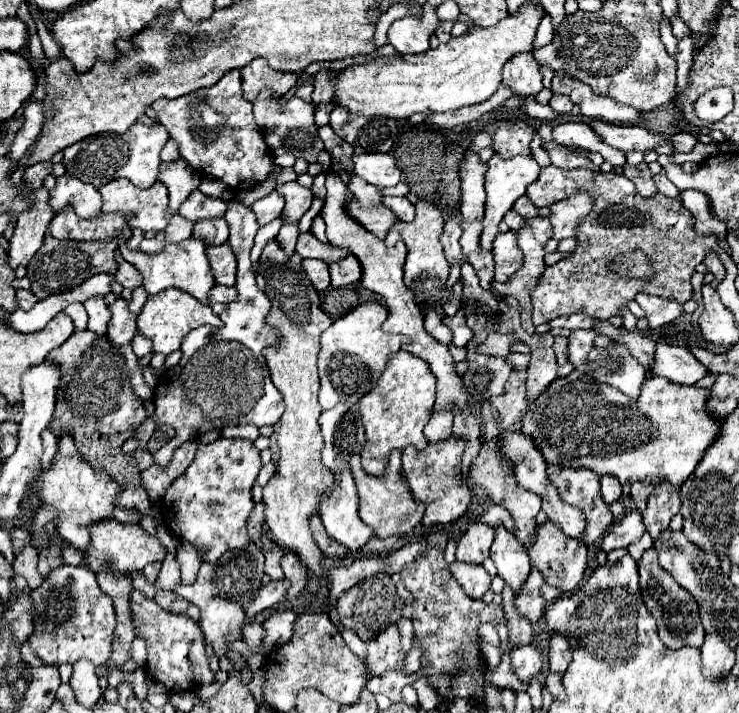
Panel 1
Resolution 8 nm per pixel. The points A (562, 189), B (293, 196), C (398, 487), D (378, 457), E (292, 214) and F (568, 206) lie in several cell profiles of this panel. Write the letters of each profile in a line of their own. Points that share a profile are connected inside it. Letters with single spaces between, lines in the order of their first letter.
A
B E
C
D
F

